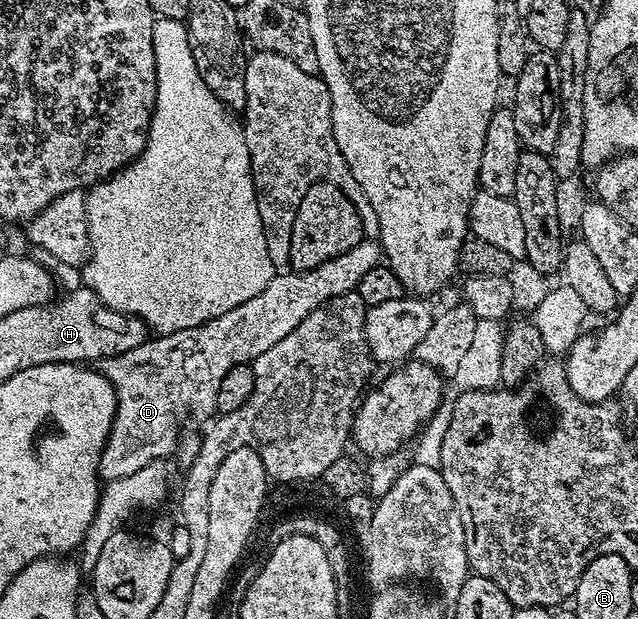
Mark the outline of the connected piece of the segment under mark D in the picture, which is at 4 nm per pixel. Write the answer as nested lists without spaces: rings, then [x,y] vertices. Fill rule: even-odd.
[[[362,240],[355,244],[343,256],[335,256],[317,268],[300,272],[277,272],[273,279],[259,292],[259,296],[251,296],[239,308],[231,308],[231,312],[223,312],[215,320],[207,320],[195,328],[183,328],[183,332],[171,332],[153,336],[139,348],[131,348],[131,352],[116,354],[110,358],[102,358],[99,369],[107,381],[113,386],[117,394],[117,414],[113,418],[113,427],[109,433],[107,444],[99,460],[99,475],[105,482],[119,480],[123,476],[131,476],[131,472],[139,472],[139,468],[147,468],[147,464],[169,460],[176,455],[178,445],[183,437],[181,421],[188,416],[189,410],[197,410],[201,402],[214,397],[219,388],[219,380],[231,372],[231,368],[244,366],[266,352],[267,348],[274,347],[287,332],[295,332],[315,308],[324,306],[335,296],[354,293],[363,280],[366,272],[371,272],[382,261],[383,251],[376,241]]]

